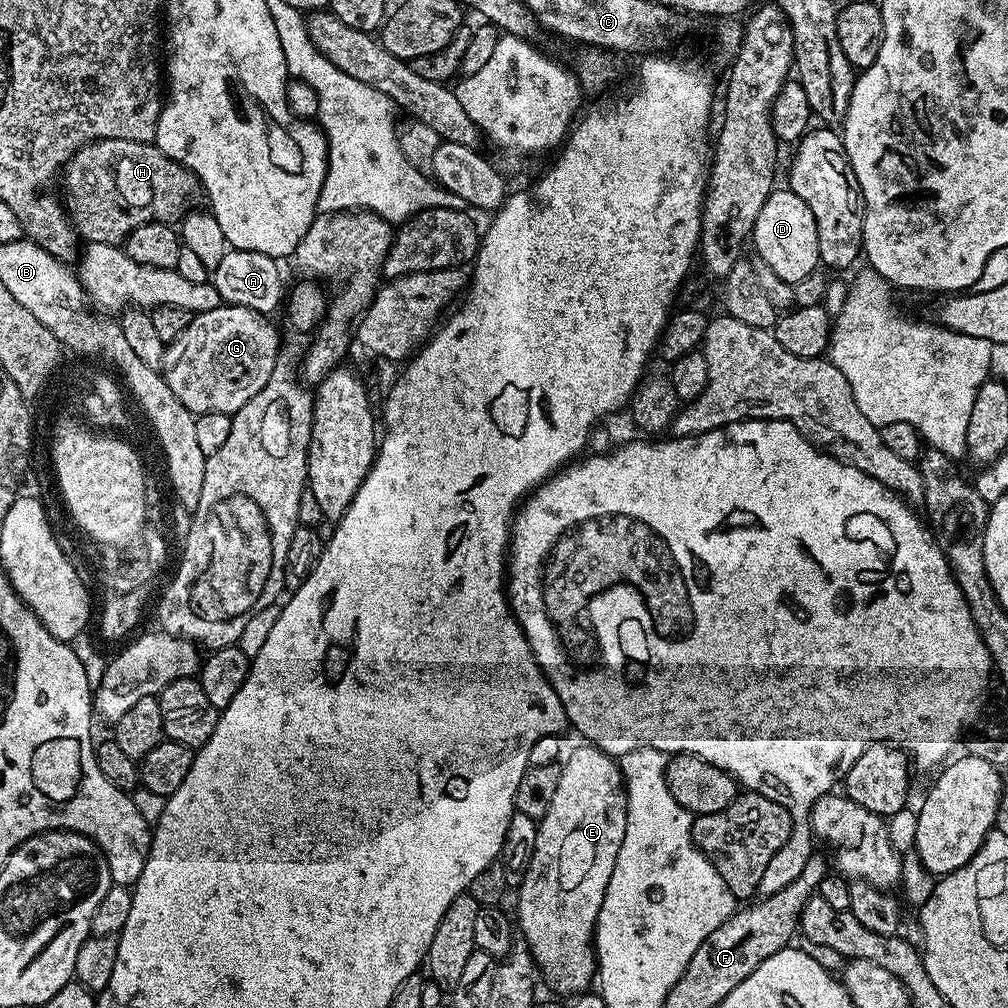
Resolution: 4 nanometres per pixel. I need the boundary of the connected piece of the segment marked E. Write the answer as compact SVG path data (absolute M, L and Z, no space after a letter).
M587 742L581 743L581 748L576 748L568 756L568 761L563 761L562 767L560 769L560 777L558 778L558 791L554 794L554 799L550 802L550 810L546 810L546 814L537 823L536 829L538 830L538 842L534 842L534 854L530 858L527 868L524 869L522 875L519 877L520 880L520 893L516 896L516 916L514 912L514 920L518 925L519 935L524 941L528 943L528 948L535 960L536 967L538 969L539 975L553 988L556 992L572 992L571 994L584 994L589 991L588 988L593 987L594 977L597 975L596 971L596 949L594 947L594 937L596 935L596 923L598 922L598 910L602 910L602 898L606 894L606 886L610 886L610 874L614 874L614 862L618 862L618 850L622 850L622 838L626 834L626 802L628 801L628 795L624 793L624 775L620 773L620 765L617 763L613 757L607 756L602 749L597 748L596 745Z

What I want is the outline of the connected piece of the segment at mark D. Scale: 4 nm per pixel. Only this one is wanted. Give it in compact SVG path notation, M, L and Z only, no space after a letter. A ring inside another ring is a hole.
M777 187L766 198L762 210L758 213L758 222L754 222L754 230L750 237L756 243L756 256L778 274L786 283L794 285L806 278L812 271L821 267L818 254L818 226L814 222L814 214L810 214L810 206L798 198L791 188Z

